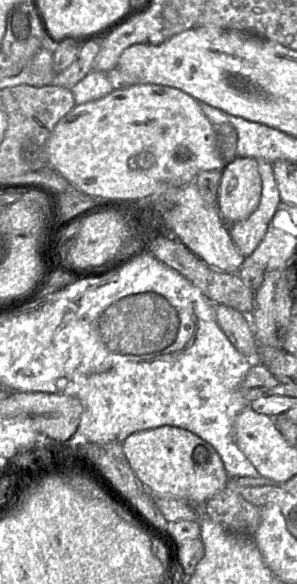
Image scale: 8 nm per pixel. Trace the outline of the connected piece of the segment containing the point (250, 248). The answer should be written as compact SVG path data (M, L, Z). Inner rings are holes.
M257 160L257 163L261 177L260 202L246 220L227 226L233 244L244 257L252 254L262 241L281 202L272 164L264 160Z

